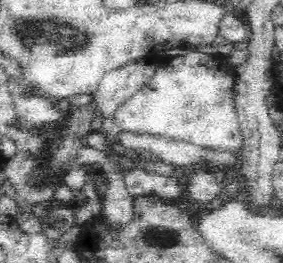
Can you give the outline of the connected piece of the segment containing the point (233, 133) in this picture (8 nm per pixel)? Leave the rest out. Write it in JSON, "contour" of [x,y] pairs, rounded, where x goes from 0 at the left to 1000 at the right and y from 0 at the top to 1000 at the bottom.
{"contour":[[[671,194],[572,240],[537,308],[417,407],[396,445],[403,468],[428,498],[481,513],[647,529],[703,555],[848,586],[862,517],[827,388],[830,308],[792,259],[806,240],[770,232],[760,213]]]}

